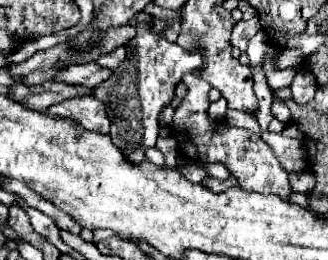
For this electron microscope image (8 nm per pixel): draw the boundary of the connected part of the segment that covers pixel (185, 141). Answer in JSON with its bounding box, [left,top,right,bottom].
[173,73,291,199]

